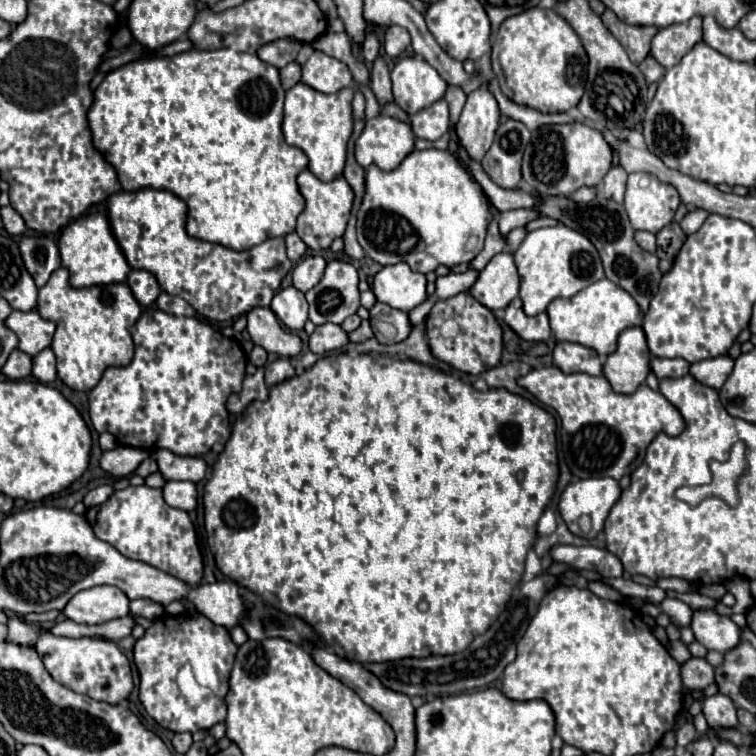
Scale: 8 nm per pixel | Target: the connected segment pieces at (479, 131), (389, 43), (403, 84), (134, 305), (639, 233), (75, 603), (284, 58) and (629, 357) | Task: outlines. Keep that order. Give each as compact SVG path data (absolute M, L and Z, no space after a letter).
M482 84L482 88L476 88L474 92L468 94L462 116L456 124L460 144L466 148L470 158L474 160L484 158L494 140L498 122L500 122L498 102L494 100L494 94L488 90L488 86Z
M390 26L386 36L384 36L384 50L388 56L396 58L400 54L404 54L410 46L410 34L406 32L406 28L402 26Z
M404 56L392 70L394 102L408 116L442 100L446 88L446 80L420 56Z
M60 266L38 290L36 310L42 318L56 322L56 334L50 348L58 360L58 376L74 390L94 388L108 366L126 366L134 356L130 326L142 314L142 306L134 300L126 282L74 288L68 282L68 270Z
M636 230L634 232L634 240L636 244L646 250L646 252L656 252L656 236L652 232L644 232L644 230Z
M98 586L82 590L62 610L66 618L78 624L104 624L130 614L128 596L116 586Z
M282 38L282 40L274 40L270 44L260 46L256 54L266 64L272 64L276 68L284 68L288 62L294 62L296 60L300 48L302 48L302 44L298 40Z
M640 326L626 328L620 334L618 348L616 348L616 352L612 352L606 358L602 372L608 378L608 382L612 384L614 392L620 392L620 394L632 394L632 392L636 392L636 388L646 380L646 376L650 372L650 350L646 348L646 336L644 336L644 332L642 332Z

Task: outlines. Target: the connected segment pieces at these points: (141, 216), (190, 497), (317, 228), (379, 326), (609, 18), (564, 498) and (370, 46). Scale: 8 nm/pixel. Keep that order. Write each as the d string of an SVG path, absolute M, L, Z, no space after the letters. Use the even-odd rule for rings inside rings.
M144 188L138 192L116 192L114 196L108 198L108 218L110 218L114 236L118 238L118 244L122 248L128 264L132 268L152 272L158 278L164 292L182 296L186 302L190 302L194 306L194 310L200 316L204 316L208 320L232 320L232 318L246 314L250 308L260 308L260 306L268 308L282 278L292 268L292 262L286 256L284 238L268 238L266 242L262 242L250 250L236 252L236 250L224 248L220 244L210 244L210 242L188 236L186 216L188 216L186 202L166 190Z
M170 480L164 486L164 500L172 508L182 508L182 510L190 512L198 504L196 484L194 482L176 482L176 480Z
M304 170L298 176L298 186L300 186L300 192L302 192L304 200L306 200L306 208L298 216L296 232L306 242L308 248L326 250L346 230L350 210L352 210L352 204L354 204L354 192L352 192L350 184L344 178L336 178L332 182L322 182L310 170Z
M376 302L370 308L370 326L380 344L402 342L402 340L406 340L406 336L410 336L410 330L412 330L412 324L410 324L410 318L406 312L400 314L398 310L394 310L382 302Z
M608 8L602 14L604 26L614 34L614 38L622 44L634 64L640 64L650 54L650 42L658 32L656 26L630 26L614 16Z
M586 478L586 480L576 480L570 482L568 488L562 492L560 496L560 514L564 518L564 522L568 524L572 534L578 534L582 538L591 540L596 537L596 534L602 530L604 520L610 512L610 508L616 504L616 500L620 498L622 488L618 484L618 480L614 478ZM583 517L589 517L589 523L583 523ZM578 524L580 528L578 528Z
M370 32L370 36L368 36L366 42L364 42L362 58L364 58L366 62L372 62L372 60L378 56L378 52L380 52L380 40L378 40L378 36L376 36L374 32Z

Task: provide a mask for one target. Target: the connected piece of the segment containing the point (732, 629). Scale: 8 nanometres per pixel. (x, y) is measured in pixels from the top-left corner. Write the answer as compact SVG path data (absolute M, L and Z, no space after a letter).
M714 610L694 612L690 628L706 650L718 650L722 654L736 648L738 640L742 640L742 628L736 626L728 616L722 618Z

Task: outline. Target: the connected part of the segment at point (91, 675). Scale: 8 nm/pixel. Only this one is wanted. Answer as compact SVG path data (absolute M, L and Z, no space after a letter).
M40 630L34 650L38 652L50 676L74 692L86 694L94 700L102 700L108 704L120 704L134 690L132 666L126 654L112 640L98 638L98 636L96 638L90 638L90 636L66 638L66 636L54 636L50 630Z

